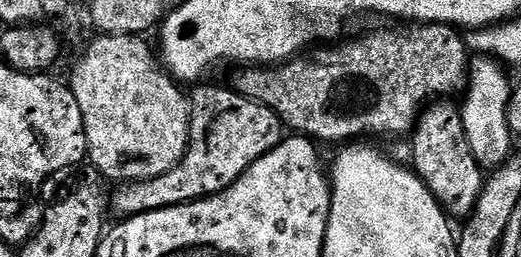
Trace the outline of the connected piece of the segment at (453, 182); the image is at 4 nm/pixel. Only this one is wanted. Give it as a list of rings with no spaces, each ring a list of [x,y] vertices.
[[[433,100],[418,113],[411,131],[412,169],[450,219],[464,220],[472,214],[483,185],[483,169],[468,147],[458,107],[449,100]]]

